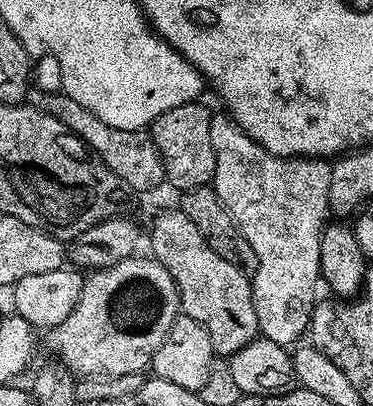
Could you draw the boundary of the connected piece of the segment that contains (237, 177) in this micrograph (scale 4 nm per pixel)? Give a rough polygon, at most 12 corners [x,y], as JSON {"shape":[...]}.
{"shape":[[212,112],[213,188],[249,239],[262,336],[311,324],[331,161]]}

